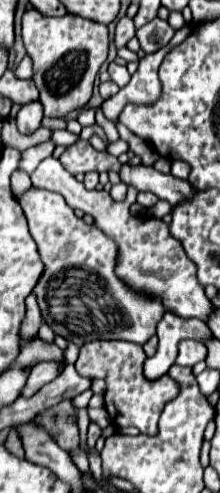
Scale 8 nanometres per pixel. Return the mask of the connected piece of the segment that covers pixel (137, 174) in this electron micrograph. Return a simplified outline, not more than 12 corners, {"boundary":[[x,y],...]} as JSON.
{"boundary":[[125,164],[125,184],[153,192],[171,206],[187,200],[189,180],[167,176],[151,166]]}

